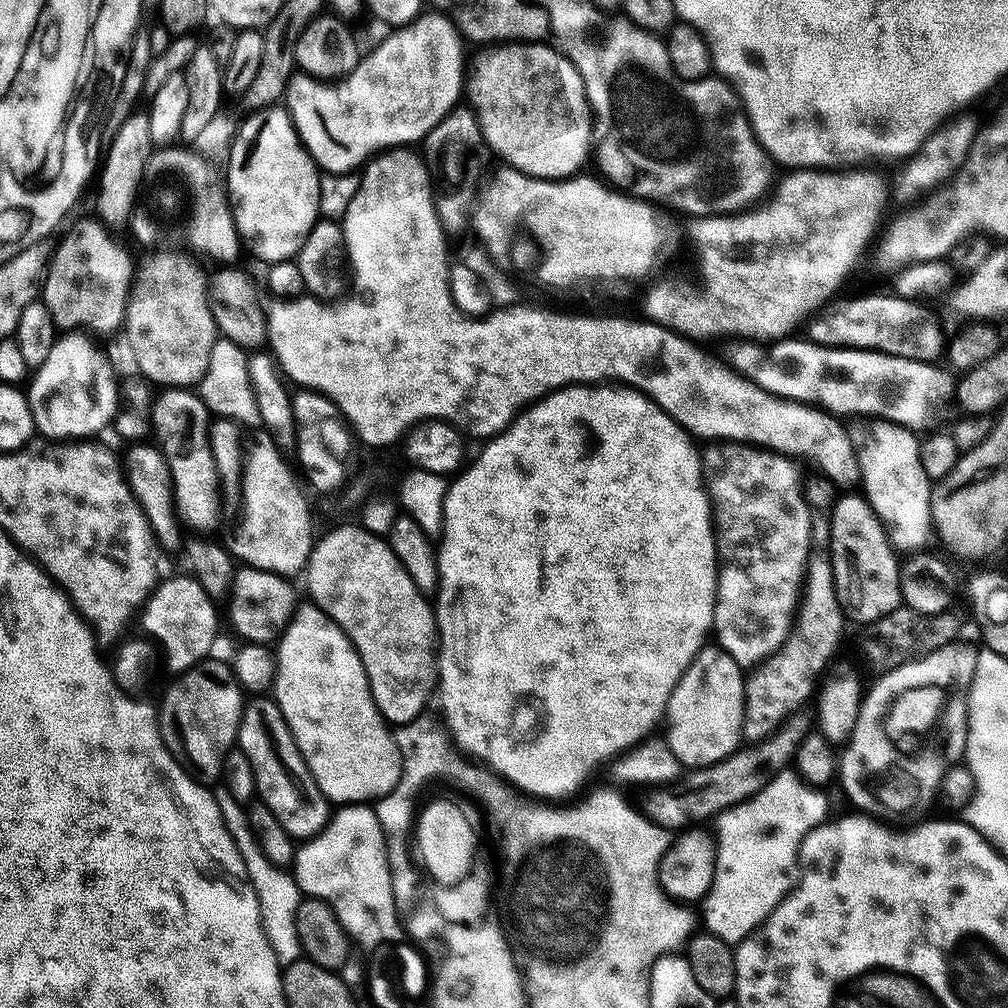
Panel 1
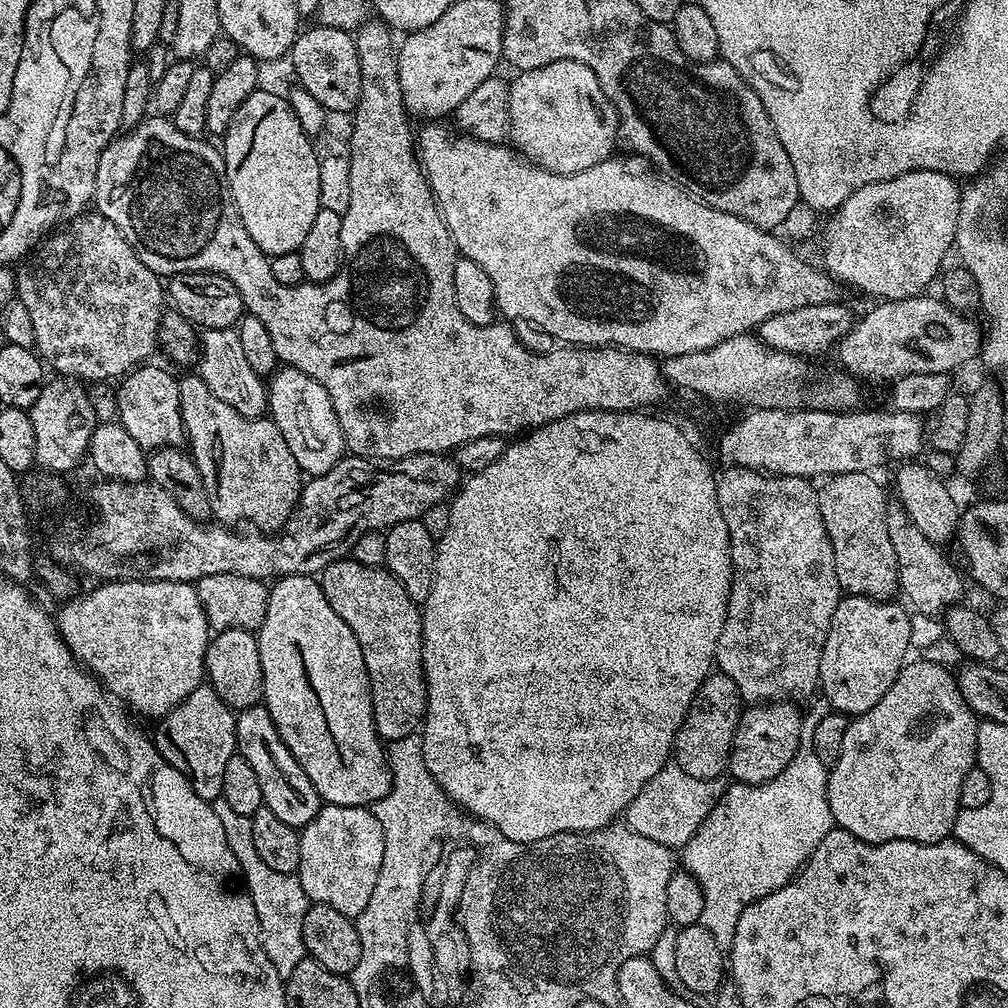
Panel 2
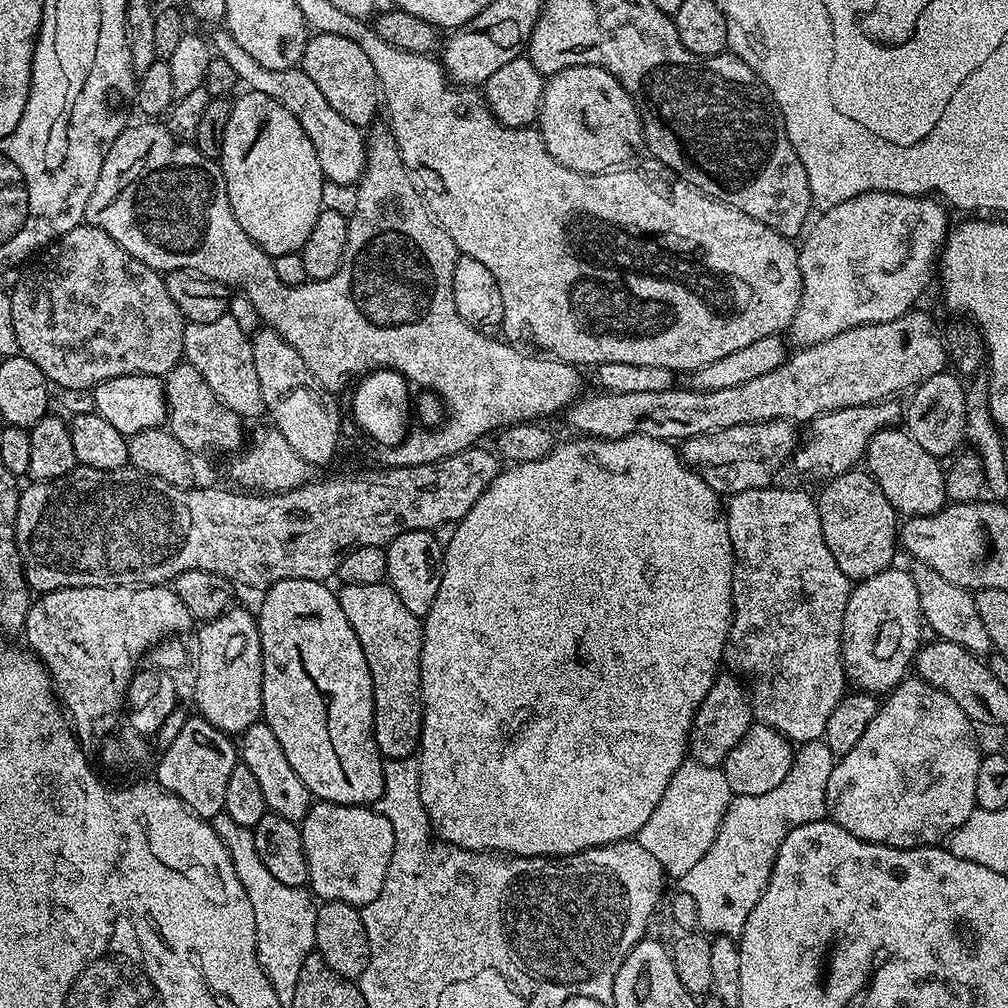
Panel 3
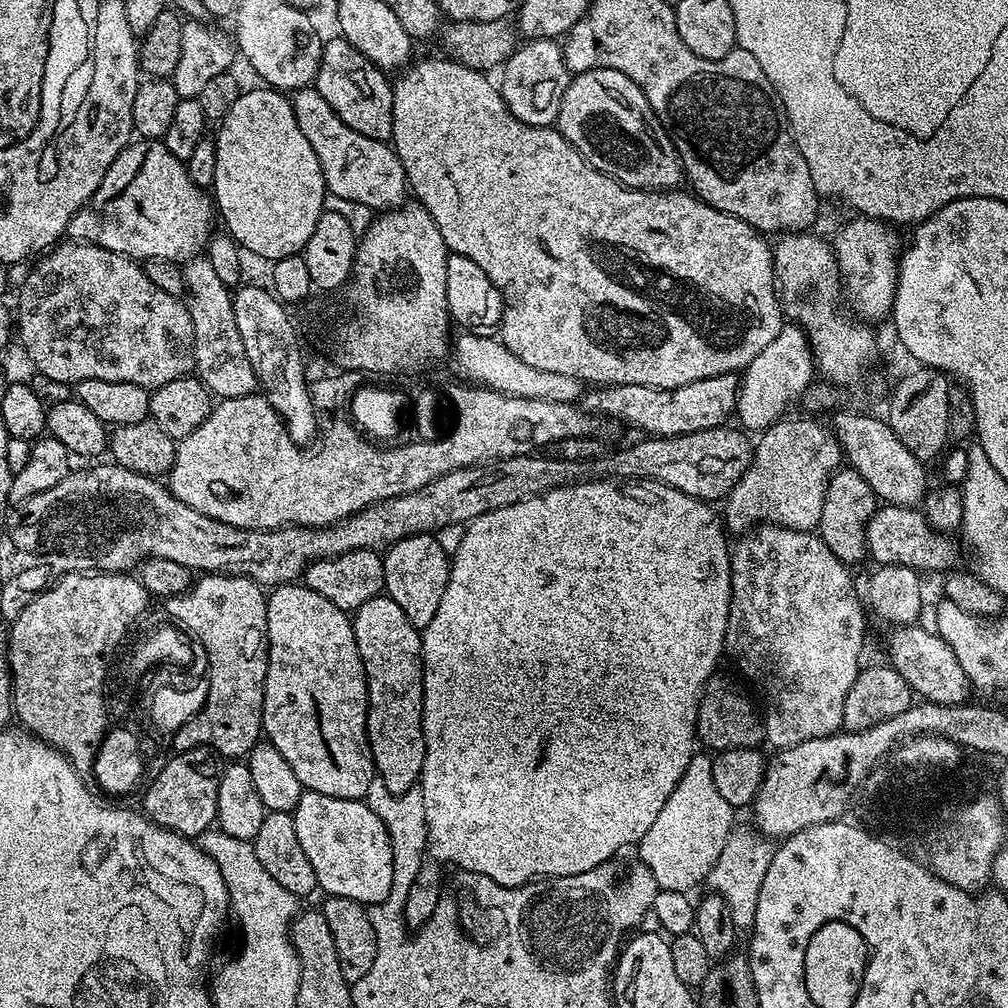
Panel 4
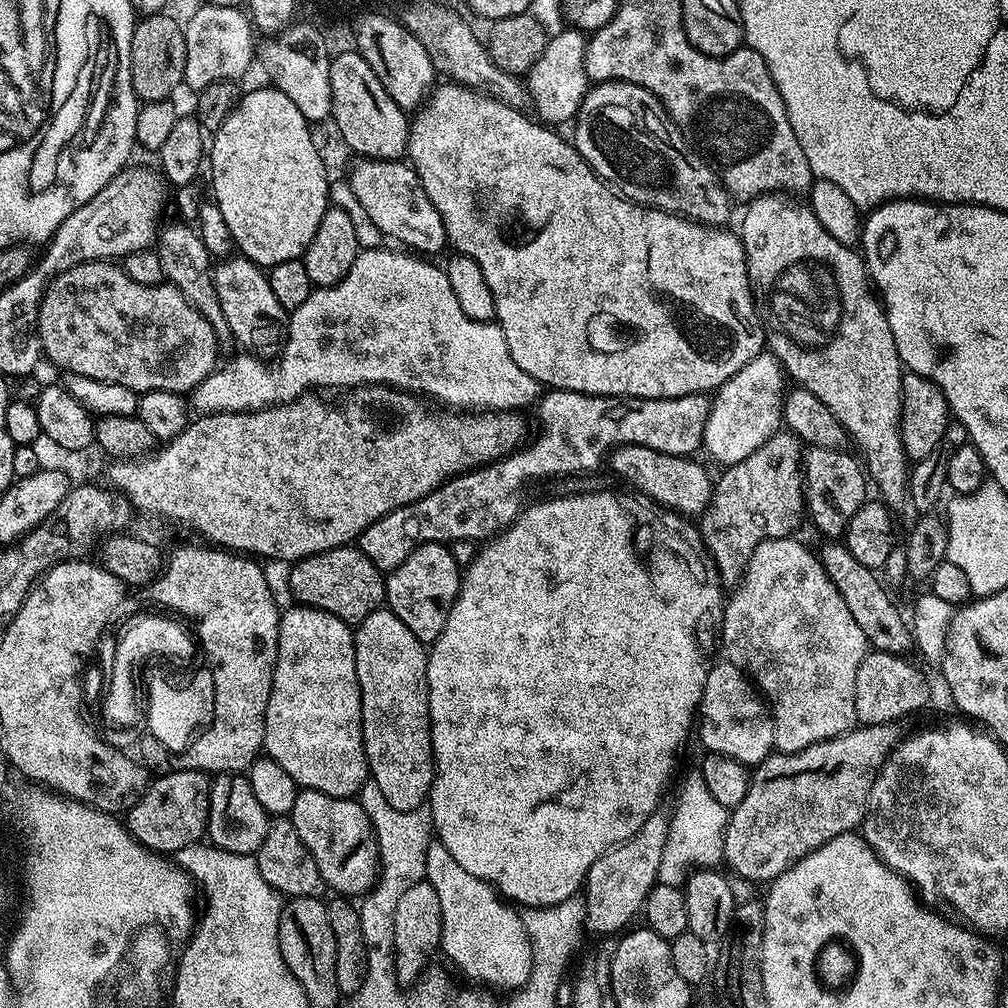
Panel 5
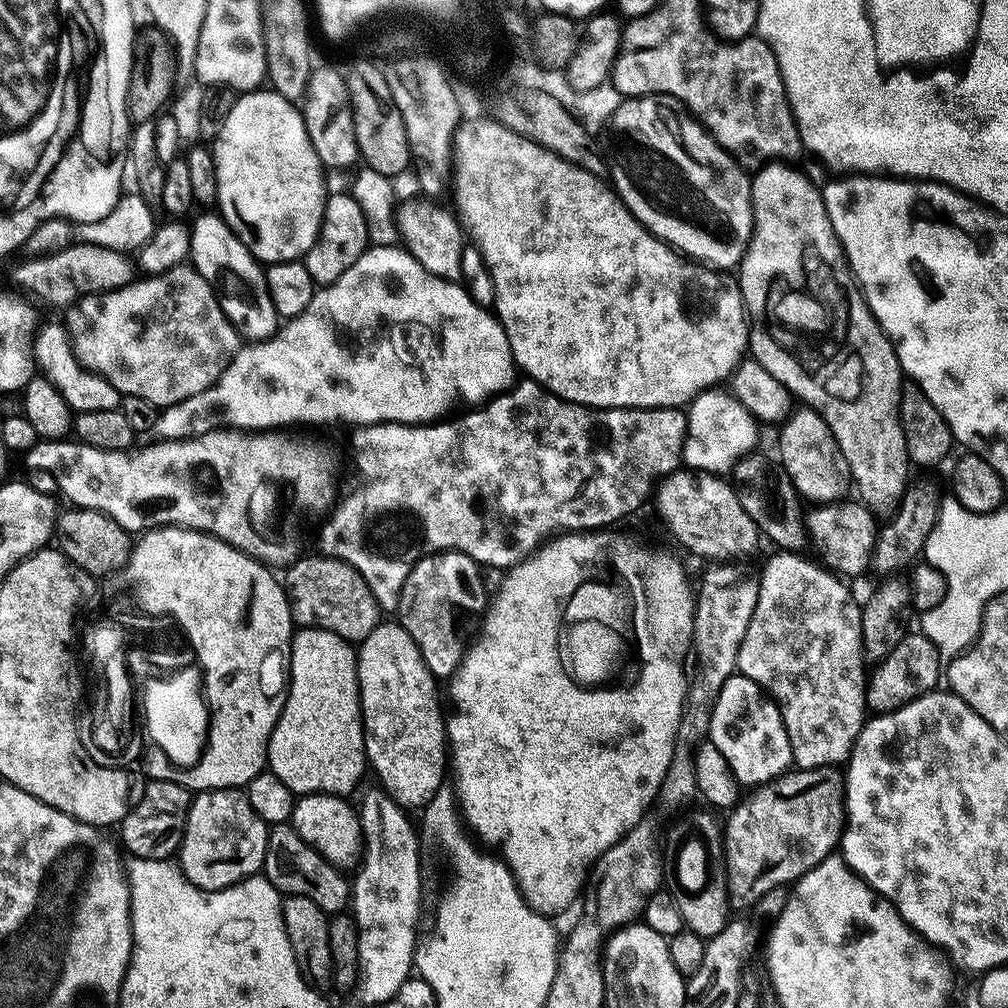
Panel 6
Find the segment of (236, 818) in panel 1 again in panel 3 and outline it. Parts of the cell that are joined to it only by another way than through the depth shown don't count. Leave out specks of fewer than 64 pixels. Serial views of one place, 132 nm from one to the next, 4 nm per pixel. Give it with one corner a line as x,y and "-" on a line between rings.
223,811
211,817
210,823
234,862
238,882
242,882
246,898
250,898
250,906
254,906
258,962
264,967
264,973
268,975
280,1001
285,1006
291,1005
294,986
298,986
298,970
302,970
302,962
306,962
316,946
317,905
312,904
313,897
304,888
282,886
282,882
278,882
278,878
266,870
262,858
258,858
258,850
254,850
251,828
238,826
238,822

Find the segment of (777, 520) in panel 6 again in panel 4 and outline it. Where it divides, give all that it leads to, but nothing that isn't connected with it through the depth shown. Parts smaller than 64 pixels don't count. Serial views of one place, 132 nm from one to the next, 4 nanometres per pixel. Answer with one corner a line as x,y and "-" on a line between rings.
919,623
901,624
893,629
888,640
887,663
895,672
902,674
902,678
906,678
917,697
940,705
962,704
971,697
972,687
966,672
959,665
954,650
941,636
922,630

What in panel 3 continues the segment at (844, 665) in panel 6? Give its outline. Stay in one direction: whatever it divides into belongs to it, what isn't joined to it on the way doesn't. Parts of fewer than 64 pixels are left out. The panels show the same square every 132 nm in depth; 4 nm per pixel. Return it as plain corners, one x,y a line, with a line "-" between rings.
755,488
742,490
731,497
726,504
728,529
734,557
734,575
732,577
732,629
728,632
728,641
724,647
723,663
731,675
739,678
752,702
752,715
757,721
774,730
781,732
787,740
803,742
806,740
819,740
826,730
826,722
834,711
834,706
846,694
846,677
844,675
844,659
840,653
842,646
842,622
846,614
846,602
852,593
853,585
846,574
838,570
838,562
834,562
834,554
830,554
830,546
826,546
826,538
822,534
820,509
817,501
812,500
804,492
796,488

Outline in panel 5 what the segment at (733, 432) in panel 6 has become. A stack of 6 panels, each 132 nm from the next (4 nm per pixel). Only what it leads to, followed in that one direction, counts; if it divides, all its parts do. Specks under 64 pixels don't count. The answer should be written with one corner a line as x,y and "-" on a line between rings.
761,354
715,389
710,400
712,409
706,418
703,451
708,451
720,466
737,464
758,451
781,427
784,380
786,376
779,360
771,354

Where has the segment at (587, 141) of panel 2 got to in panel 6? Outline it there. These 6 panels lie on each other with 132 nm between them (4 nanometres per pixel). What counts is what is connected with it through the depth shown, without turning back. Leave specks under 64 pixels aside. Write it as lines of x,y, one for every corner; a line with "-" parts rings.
659,94
621,99
619,106
603,127
603,138
605,148
603,144
602,159
606,165
607,179
610,181
616,195
620,197
621,202
632,211
634,218
638,218
638,222
642,222
644,228
654,233
659,240
666,241
677,252
698,262
705,262
718,270
732,270
739,265
740,259
744,257
744,251
747,250
748,243
752,237
752,182
749,173
745,171
735,156
724,151
713,140
710,133
700,125
699,120
687,108
683,107
679,100

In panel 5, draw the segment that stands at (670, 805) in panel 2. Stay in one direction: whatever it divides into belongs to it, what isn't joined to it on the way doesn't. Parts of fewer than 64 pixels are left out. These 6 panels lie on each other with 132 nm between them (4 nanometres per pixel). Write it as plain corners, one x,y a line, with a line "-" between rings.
692,772
682,784
678,811
669,817
668,840
659,863
657,881
664,885
681,887
689,873
701,868
714,868
724,860
725,830
730,819
729,809
715,801
706,782
698,772

